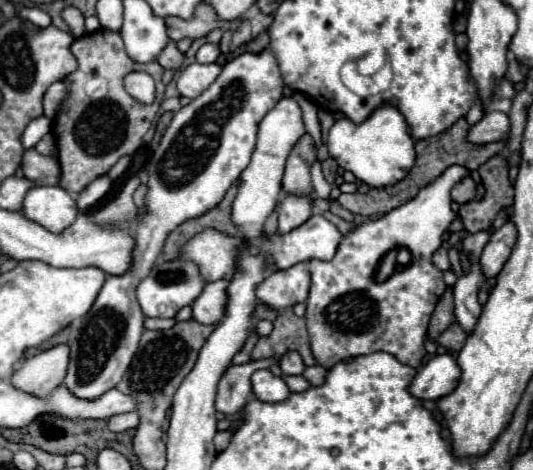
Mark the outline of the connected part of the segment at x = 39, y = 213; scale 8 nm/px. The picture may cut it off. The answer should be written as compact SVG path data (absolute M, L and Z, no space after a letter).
M34 186L24 198L22 214L58 234L74 222L78 210L74 198L62 186Z

